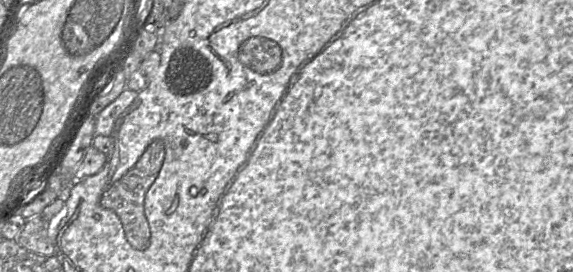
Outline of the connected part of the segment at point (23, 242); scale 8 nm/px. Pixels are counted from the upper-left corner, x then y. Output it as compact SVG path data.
M65 196L57 198L41 213L27 220L16 237L22 247L45 256L56 254L56 238L60 220L66 215Z

